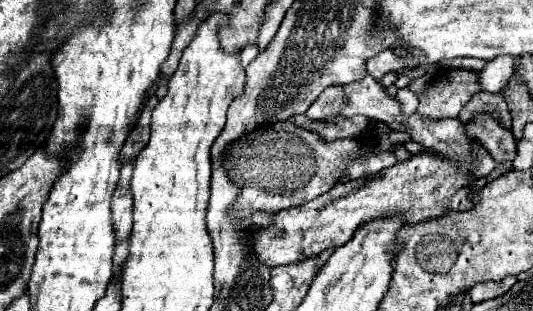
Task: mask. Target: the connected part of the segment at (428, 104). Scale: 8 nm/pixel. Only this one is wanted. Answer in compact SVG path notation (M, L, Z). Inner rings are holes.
M448 69L438 75L424 93L418 95L418 115L424 119L458 117L462 107L478 91L482 91L478 71Z

